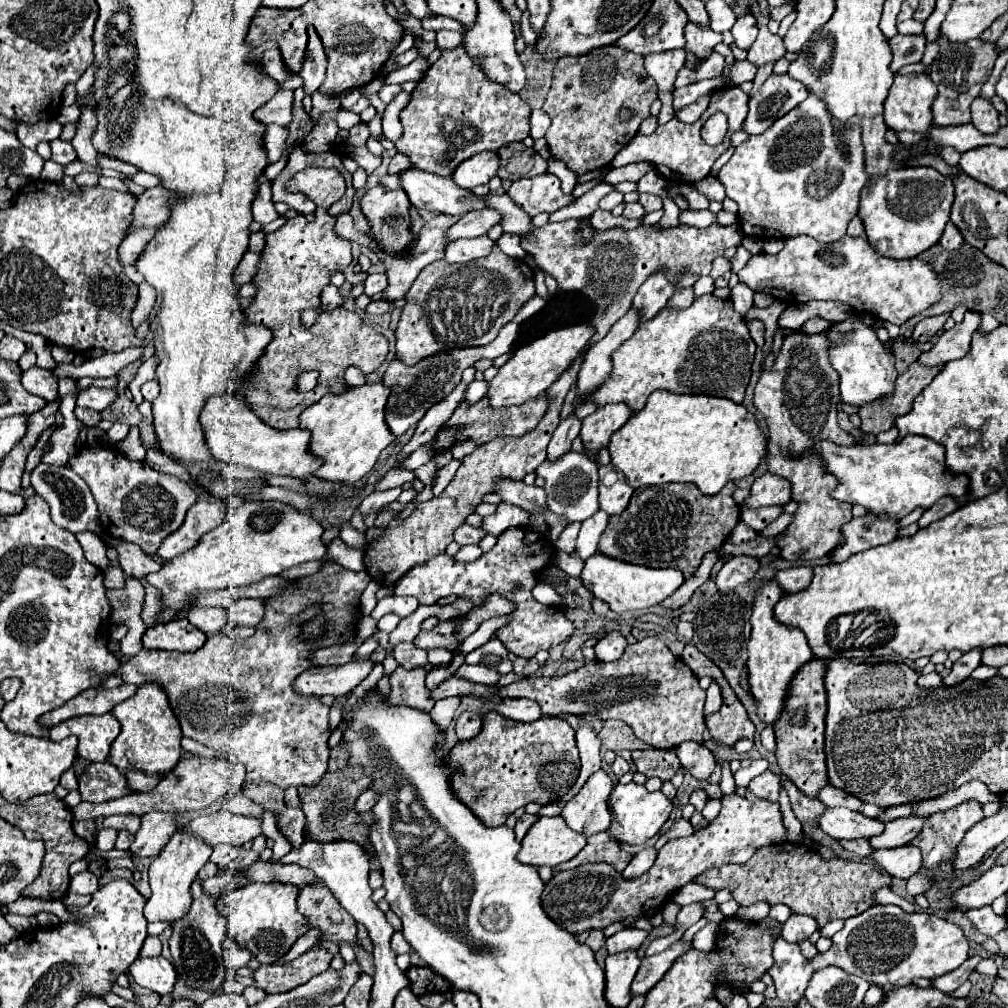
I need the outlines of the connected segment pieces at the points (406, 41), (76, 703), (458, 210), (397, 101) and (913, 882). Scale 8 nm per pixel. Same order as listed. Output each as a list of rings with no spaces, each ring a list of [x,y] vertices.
[[[405,31],[402,39],[398,43],[398,46],[395,48],[392,56],[396,57],[412,48],[412,46],[414,46],[414,41],[415,38],[413,33]]]
[[[122,684],[112,690],[106,690],[102,686],[92,688],[92,690],[88,688],[88,690],[80,692],[78,696],[74,696],[72,700],[68,700],[68,704],[62,704],[60,708],[54,708],[52,712],[46,712],[44,716],[40,716],[40,724],[44,724],[44,728],[52,728],[74,716],[106,714],[118,702],[130,698],[134,692],[136,692],[136,686],[132,686],[132,684]]]
[[[410,168],[402,176],[402,186],[416,208],[464,216],[470,210],[484,210],[484,198],[472,190],[456,186],[450,178],[432,176],[430,172],[420,172],[420,168]]]
[[[400,92],[400,94],[386,106],[386,112],[384,112],[384,118],[382,118],[384,132],[402,132],[402,124],[400,124],[398,114],[400,114],[402,108],[408,104],[408,100],[410,100],[410,94],[408,94],[408,92]]]
[[[914,874],[910,880],[908,880],[908,894],[910,896],[916,896],[916,894],[922,894],[930,888],[930,878],[924,876],[924,874]]]

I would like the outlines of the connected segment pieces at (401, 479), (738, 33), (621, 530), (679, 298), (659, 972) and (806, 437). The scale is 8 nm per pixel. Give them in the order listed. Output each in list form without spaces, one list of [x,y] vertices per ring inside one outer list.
[[[392,468],[388,470],[388,474],[376,484],[376,490],[388,490],[388,488],[396,488],[402,486],[404,482],[414,482],[418,480],[418,476],[412,470],[406,468]]]
[[[746,14],[746,16],[740,16],[736,20],[736,24],[730,28],[734,40],[736,40],[736,46],[738,48],[744,48],[748,50],[752,46],[752,42],[756,40],[756,34],[758,34],[758,26],[756,26],[756,18],[752,14]]]
[[[686,482],[638,488],[634,490],[628,508],[620,516],[610,516],[598,550],[630,564],[650,568],[678,568],[688,580],[698,570],[702,556],[724,544],[736,526],[740,508],[732,498],[734,490],[734,482],[728,482],[714,496],[702,494],[696,484]]]
[[[684,288],[684,290],[678,290],[670,296],[666,308],[688,308],[694,300],[694,294],[692,294],[692,288]]]
[[[678,940],[668,950],[664,950],[662,954],[656,954],[656,956],[650,956],[650,958],[642,958],[642,966],[636,972],[634,982],[632,982],[632,988],[630,988],[632,998],[644,996],[668,972],[668,968],[672,966],[672,962],[678,956],[682,956],[688,948],[692,948],[692,946],[686,946],[686,944],[682,944]]]
[[[794,332],[784,338],[784,346],[772,370],[764,370],[754,388],[754,406],[762,416],[766,416],[764,420],[768,426],[768,472],[788,478],[792,482],[792,498],[798,502],[794,522],[778,536],[778,548],[782,550],[780,556],[786,560],[818,560],[844,544],[842,526],[848,524],[852,506],[832,498],[836,478],[824,472],[820,456],[808,456],[812,446],[820,440],[832,440],[840,446],[858,444],[856,438],[836,422],[838,396],[838,372],[828,362],[826,336],[808,336],[804,332]]]

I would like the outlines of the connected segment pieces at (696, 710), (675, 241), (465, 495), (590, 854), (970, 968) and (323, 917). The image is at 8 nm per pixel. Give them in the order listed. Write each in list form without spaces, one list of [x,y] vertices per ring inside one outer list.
[[[648,636],[636,644],[630,644],[624,652],[624,656],[616,662],[600,662],[600,660],[590,660],[584,666],[560,676],[560,678],[538,678],[538,676],[530,676],[530,678],[522,678],[518,682],[512,682],[508,686],[502,686],[498,690],[488,688],[484,684],[474,684],[470,680],[462,680],[458,676],[452,676],[448,680],[444,680],[438,688],[432,690],[432,698],[440,700],[446,696],[478,696],[478,698],[486,698],[488,694],[496,692],[500,698],[528,698],[534,700],[540,708],[544,716],[558,716],[558,714],[582,714],[582,716],[598,716],[602,720],[622,720],[628,726],[632,726],[632,730],[636,732],[636,736],[654,746],[654,748],[676,748],[678,744],[686,742],[686,740],[694,740],[694,742],[702,742],[702,732],[706,730],[704,724],[704,700],[706,700],[706,690],[700,688],[698,678],[692,676],[692,670],[680,660],[676,658],[668,646],[658,638],[658,636]]]
[[[564,220],[556,224],[548,222],[542,228],[534,228],[530,236],[532,238],[522,240],[522,248],[528,250],[536,258],[538,266],[558,282],[560,290],[580,292],[592,302],[594,314],[590,322],[596,328],[592,344],[604,338],[612,324],[620,320],[624,312],[628,312],[640,284],[644,284],[644,280],[652,276],[652,272],[666,272],[668,280],[676,280],[690,274],[710,274],[712,260],[720,256],[726,248],[740,246],[744,238],[738,222],[730,226],[714,222],[702,230],[684,224],[674,228],[660,228],[658,224],[654,224],[638,226],[632,230],[592,228],[592,238],[584,240],[582,220]]]
[[[580,356],[580,360],[574,360],[572,368],[568,368],[568,372],[564,372],[564,376],[560,376],[560,380],[556,380],[556,384],[548,388],[548,392],[544,392],[548,398],[548,410],[532,432],[524,436],[506,436],[500,440],[490,440],[488,444],[478,446],[470,456],[462,458],[462,466],[458,468],[452,482],[446,486],[446,490],[438,498],[418,504],[412,516],[406,520],[392,520],[386,530],[386,536],[380,542],[366,546],[364,550],[366,572],[380,586],[394,586],[410,568],[414,568],[416,564],[424,564],[430,558],[442,554],[446,546],[452,542],[452,532],[466,520],[468,514],[474,512],[482,496],[494,490],[496,478],[508,476],[512,480],[522,480],[528,472],[534,472],[546,460],[548,440],[560,422],[560,410],[562,410],[564,398],[570,392],[572,384],[576,382],[576,374],[584,362],[582,358],[584,356]]]
[[[600,832],[588,838],[588,844],[580,850],[580,856],[576,856],[576,860],[568,860],[568,864],[560,864],[560,868],[554,868],[554,872],[560,870],[572,870],[580,864],[588,864],[588,862],[608,862],[612,864],[618,872],[622,872],[628,862],[632,860],[632,856],[628,852],[624,852],[620,848],[620,844],[608,836],[608,832]]]
[[[970,956],[960,968],[956,968],[954,972],[948,972],[948,976],[940,976],[940,978],[932,980],[934,988],[938,988],[944,994],[950,994],[952,990],[956,990],[958,986],[962,986],[968,980],[970,972],[974,972],[974,968],[978,966],[980,960],[982,960],[980,956]]]
[[[310,884],[310,886],[304,886],[300,888],[300,896],[296,898],[296,904],[300,908],[300,914],[308,920],[308,928],[316,928],[320,930],[320,938],[318,942],[314,944],[314,948],[322,946],[322,942],[326,940],[332,940],[336,944],[342,944],[342,942],[348,942],[356,954],[356,960],[362,968],[362,972],[366,974],[374,974],[374,964],[370,960],[370,952],[366,952],[358,942],[356,942],[356,920],[352,920],[352,916],[338,904],[338,900],[332,896],[330,888],[326,888],[324,884]]]

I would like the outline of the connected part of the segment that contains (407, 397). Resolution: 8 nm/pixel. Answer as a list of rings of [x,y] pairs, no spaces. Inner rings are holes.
[[[534,296],[532,300],[528,300],[528,304],[524,304],[524,308],[516,314],[516,318],[512,322],[508,322],[500,330],[500,336],[488,346],[454,348],[448,352],[440,352],[436,356],[428,356],[428,358],[420,360],[420,364],[414,364],[414,366],[406,366],[406,364],[400,364],[400,360],[392,360],[384,378],[382,378],[382,382],[392,388],[392,394],[388,396],[388,404],[386,404],[386,424],[388,424],[390,432],[394,436],[402,436],[410,426],[418,424],[422,420],[422,416],[428,412],[428,408],[432,408],[432,404],[444,400],[444,396],[448,396],[452,392],[452,388],[456,388],[456,384],[460,384],[462,372],[468,366],[472,366],[476,360],[482,360],[482,358],[494,360],[502,354],[506,354],[510,350],[512,342],[516,340],[520,322],[524,322],[526,318],[536,314],[544,304],[546,304],[546,298],[540,298],[540,296]]]

